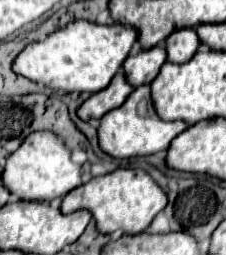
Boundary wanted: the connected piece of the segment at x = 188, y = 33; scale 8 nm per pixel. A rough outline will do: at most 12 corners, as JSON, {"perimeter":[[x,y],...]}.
{"perimeter":[[193,28],[167,36],[167,62],[183,64],[193,58],[199,38]]}

